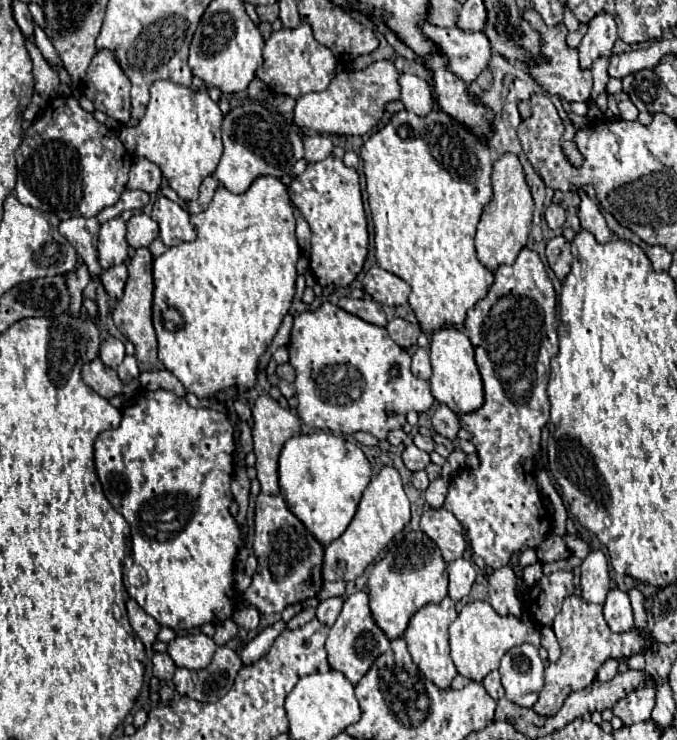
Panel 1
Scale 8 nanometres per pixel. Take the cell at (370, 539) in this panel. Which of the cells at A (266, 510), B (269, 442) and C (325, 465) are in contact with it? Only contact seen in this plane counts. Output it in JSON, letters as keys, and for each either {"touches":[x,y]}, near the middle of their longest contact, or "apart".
{"A":{"touches":[322,565]},"B":"apart","C":{"touches":[353,515]}}

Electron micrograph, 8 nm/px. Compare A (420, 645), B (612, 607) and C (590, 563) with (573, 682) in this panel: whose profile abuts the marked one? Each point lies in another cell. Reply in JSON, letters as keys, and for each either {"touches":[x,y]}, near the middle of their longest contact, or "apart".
{"A":"apart","B":{"touches":[609,627]},"C":{"touches":[590,602]}}

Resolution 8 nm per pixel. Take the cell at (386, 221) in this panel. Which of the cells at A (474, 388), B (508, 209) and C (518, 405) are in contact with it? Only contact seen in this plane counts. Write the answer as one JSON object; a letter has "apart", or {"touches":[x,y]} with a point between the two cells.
{"A":{"touches":[446,325]},"B":{"touches":[479,219]},"C":{"touches":[479,299]}}

